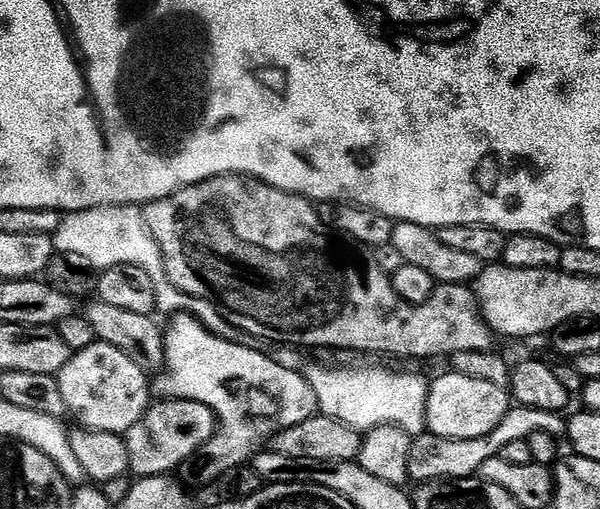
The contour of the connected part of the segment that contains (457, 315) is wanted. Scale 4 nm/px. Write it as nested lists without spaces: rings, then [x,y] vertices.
[[[223,174],[217,178],[202,180],[198,184],[182,188],[162,200],[147,203],[143,211],[146,224],[164,257],[164,271],[170,284],[174,284],[174,288],[178,288],[183,294],[211,304],[224,315],[224,321],[229,327],[236,329],[237,326],[238,329],[245,330],[256,338],[265,334],[270,341],[280,342],[276,344],[291,344],[296,348],[329,346],[332,350],[361,350],[364,354],[389,354],[392,358],[444,358],[448,360],[453,354],[460,352],[489,353],[493,349],[494,335],[482,316],[475,289],[467,285],[440,284],[430,296],[430,300],[426,300],[421,306],[412,306],[402,301],[392,288],[391,277],[384,274],[382,268],[378,268],[378,264],[374,264],[371,253],[365,252],[351,241],[341,240],[335,233],[330,232],[329,227],[320,219],[319,209],[308,199],[297,194],[282,192],[264,182],[257,182],[255,178],[245,178],[238,174]]]

